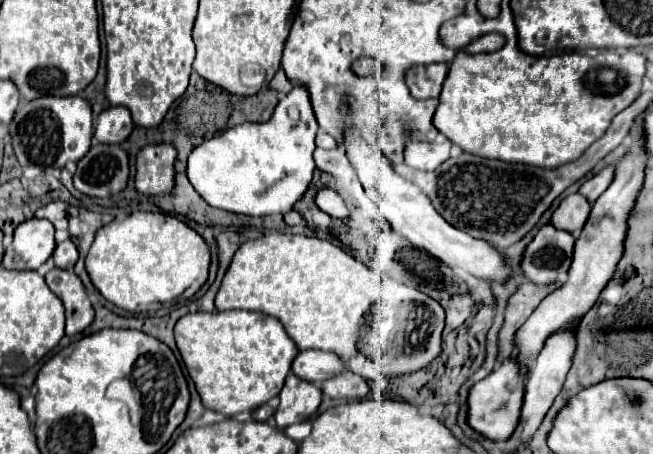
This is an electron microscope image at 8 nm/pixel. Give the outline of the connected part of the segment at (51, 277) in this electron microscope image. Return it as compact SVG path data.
M50 268L46 272L48 288L64 302L66 306L66 334L74 336L88 328L94 320L94 308L88 300L82 280L72 270Z

